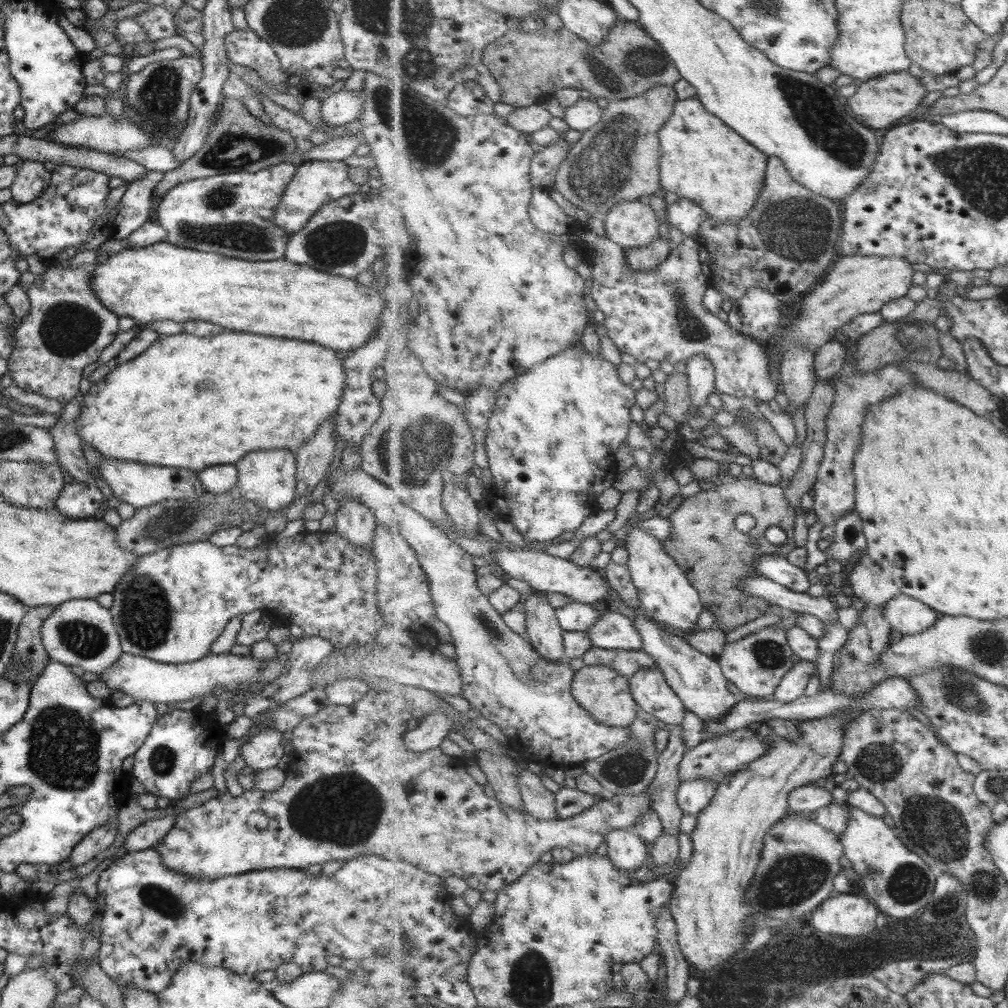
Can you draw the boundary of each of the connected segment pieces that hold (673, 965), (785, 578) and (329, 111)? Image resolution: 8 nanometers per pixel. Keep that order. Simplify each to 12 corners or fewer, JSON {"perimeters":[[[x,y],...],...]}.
{"perimeters":[[[670,908],[659,914],[657,952],[667,972],[667,1006],[687,996],[695,976],[678,943]],[[783,556],[756,558],[759,574],[799,593],[807,573]],[[339,90],[324,98],[322,122],[347,124],[361,112],[356,92]]]}

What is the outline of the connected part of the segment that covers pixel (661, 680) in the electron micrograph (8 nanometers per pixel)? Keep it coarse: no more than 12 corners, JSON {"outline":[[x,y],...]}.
{"outline":[[658,666],[629,682],[642,710],[681,725],[688,710]]}

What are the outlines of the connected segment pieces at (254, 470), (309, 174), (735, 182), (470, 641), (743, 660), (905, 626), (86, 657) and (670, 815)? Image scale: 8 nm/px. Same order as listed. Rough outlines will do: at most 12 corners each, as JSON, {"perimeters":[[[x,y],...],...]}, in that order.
{"perimeters":[[[294,451],[248,452],[235,492],[263,512],[296,492]],[[339,161],[297,165],[272,223],[301,230],[320,204],[362,190]],[[699,98],[660,130],[662,188],[736,224],[770,156]],[[360,468],[335,500],[403,534],[450,630],[462,697],[513,740],[585,766],[632,739],[572,691],[478,585],[473,555]],[[763,627],[719,656],[728,680],[773,698],[793,668],[786,631]],[[900,593],[884,608],[893,630],[919,634],[940,614]],[[67,600],[41,623],[51,661],[105,670],[122,653],[109,609]],[[670,733],[648,786],[665,833],[679,836],[680,764],[688,751]]]}

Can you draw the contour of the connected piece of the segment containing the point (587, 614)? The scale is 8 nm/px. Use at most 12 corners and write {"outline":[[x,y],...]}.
{"outline":[[571,601],[556,609],[565,631],[587,631],[602,607]]}

